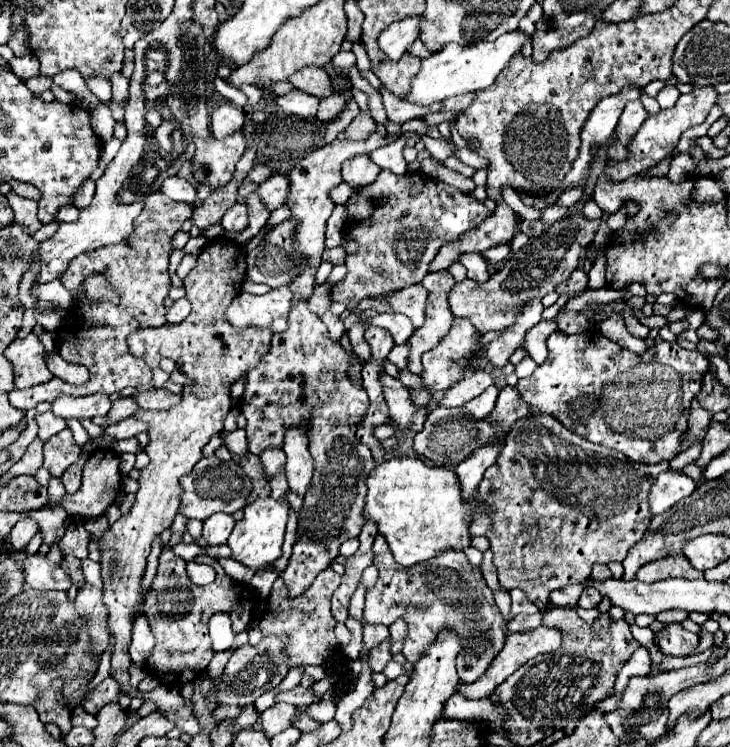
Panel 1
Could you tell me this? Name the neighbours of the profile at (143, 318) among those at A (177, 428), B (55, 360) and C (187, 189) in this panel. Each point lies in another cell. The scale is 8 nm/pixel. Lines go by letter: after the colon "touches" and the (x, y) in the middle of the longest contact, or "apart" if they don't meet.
A: touches (129, 347)
B: touches (75, 363)
C: touches (173, 200)

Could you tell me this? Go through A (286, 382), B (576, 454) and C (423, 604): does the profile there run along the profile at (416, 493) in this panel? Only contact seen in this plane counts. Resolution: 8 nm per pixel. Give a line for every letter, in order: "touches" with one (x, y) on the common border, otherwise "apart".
A: touches (366, 492)
B: touches (473, 516)
C: touches (417, 563)

